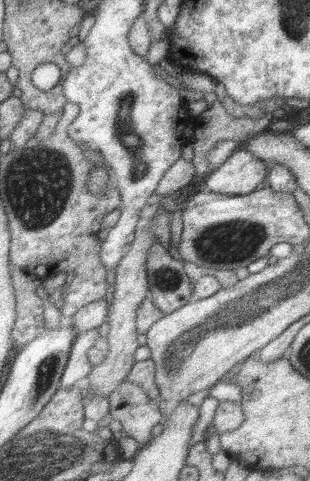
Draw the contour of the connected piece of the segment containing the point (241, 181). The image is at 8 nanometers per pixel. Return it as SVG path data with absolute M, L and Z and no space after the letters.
M237 148L215 172L205 180L205 190L227 196L247 196L261 182L265 182L269 170L265 162L255 158L249 150Z

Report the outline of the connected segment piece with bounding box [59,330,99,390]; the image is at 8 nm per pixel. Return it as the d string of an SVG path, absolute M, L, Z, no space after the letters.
M87 330L87 332L81 332L73 346L71 346L71 352L69 352L69 360L67 360L67 366L63 370L63 376L61 376L61 382L59 382L59 388L61 390L67 390L71 386L75 386L79 380L87 378L89 372L91 372L91 364L89 364L89 358L87 358L87 350L93 346L93 342L97 340L99 332L97 330Z

